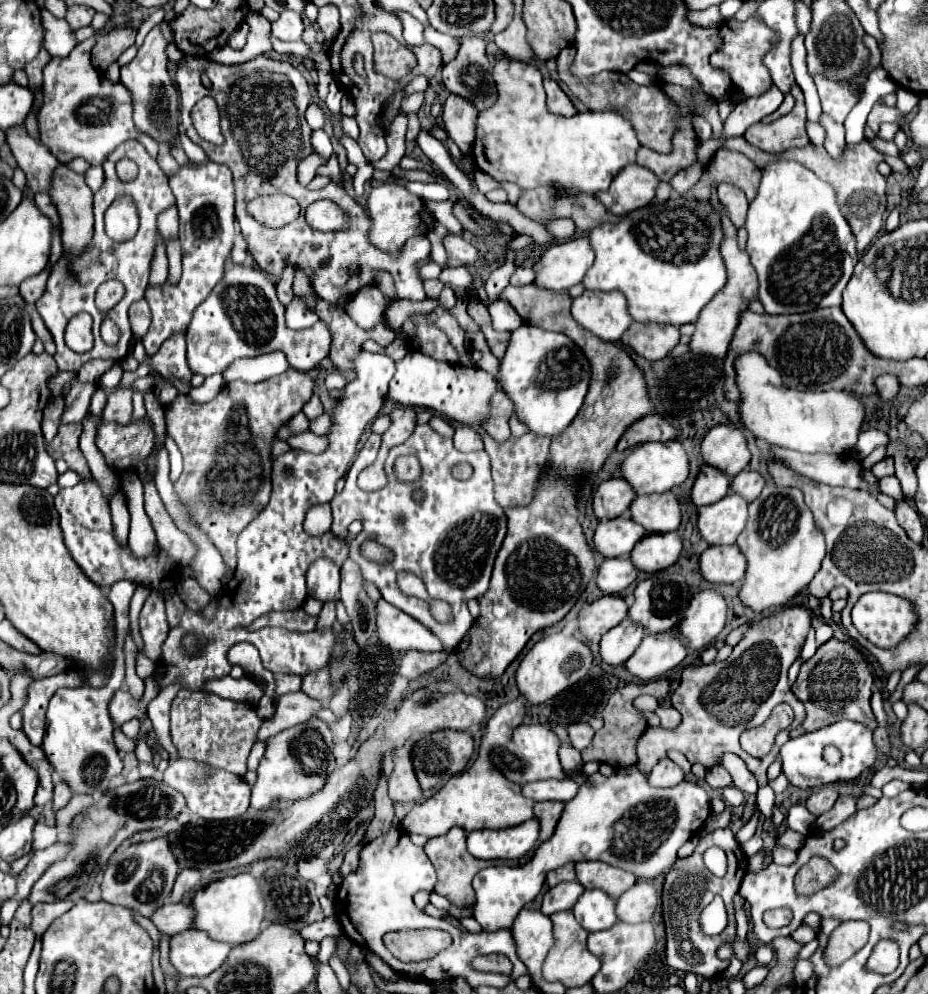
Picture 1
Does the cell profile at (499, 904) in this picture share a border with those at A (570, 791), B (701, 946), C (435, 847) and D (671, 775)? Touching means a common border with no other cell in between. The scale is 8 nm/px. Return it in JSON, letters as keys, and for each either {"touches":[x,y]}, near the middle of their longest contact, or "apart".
{"A":{"touches":[575,796]},"B":{"touches":[669,868]},"C":{"touches":[473,878]},"D":{"touches":[659,786]}}

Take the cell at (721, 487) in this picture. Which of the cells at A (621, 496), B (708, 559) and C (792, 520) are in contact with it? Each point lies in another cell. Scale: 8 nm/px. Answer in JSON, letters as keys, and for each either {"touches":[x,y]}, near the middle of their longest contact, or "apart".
{"A":"apart","B":"apart","C":"apart"}

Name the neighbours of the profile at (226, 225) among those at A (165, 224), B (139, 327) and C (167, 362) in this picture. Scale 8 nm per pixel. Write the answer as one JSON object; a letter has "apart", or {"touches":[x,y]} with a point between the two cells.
{"A":{"touches":[178,220]},"B":{"touches":[151,316]},"C":{"touches":[165,340]}}

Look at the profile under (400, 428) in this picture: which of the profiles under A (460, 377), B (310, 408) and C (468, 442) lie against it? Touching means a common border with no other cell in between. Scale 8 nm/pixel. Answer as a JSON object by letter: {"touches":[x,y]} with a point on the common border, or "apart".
{"A":{"touches":[406,406]},"B":"apart","C":"apart"}

